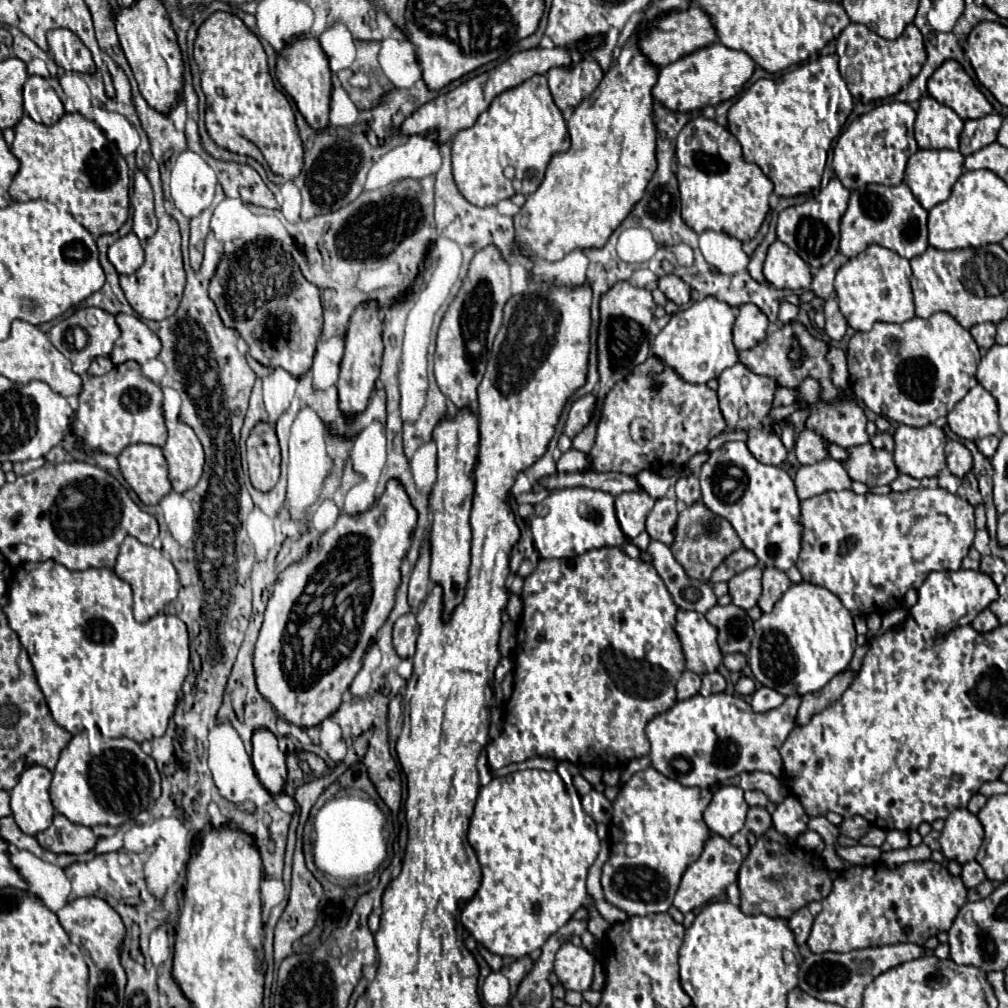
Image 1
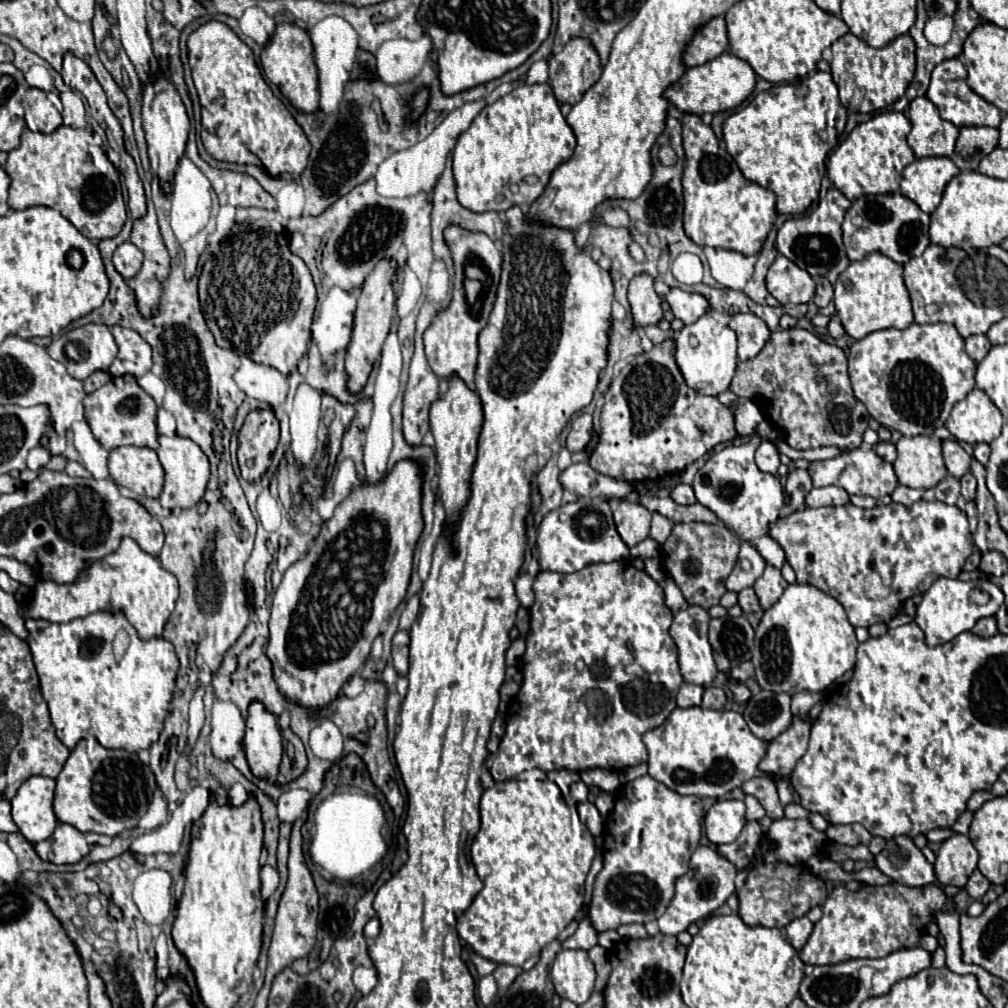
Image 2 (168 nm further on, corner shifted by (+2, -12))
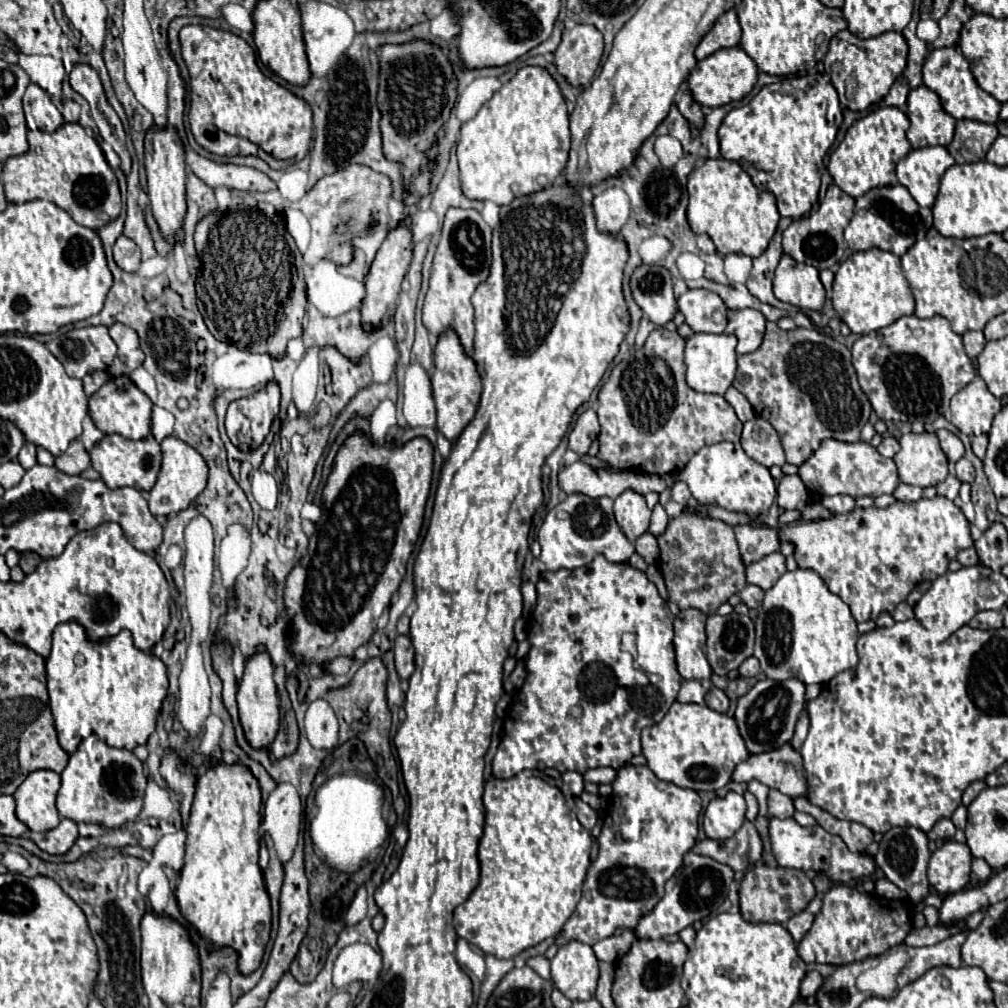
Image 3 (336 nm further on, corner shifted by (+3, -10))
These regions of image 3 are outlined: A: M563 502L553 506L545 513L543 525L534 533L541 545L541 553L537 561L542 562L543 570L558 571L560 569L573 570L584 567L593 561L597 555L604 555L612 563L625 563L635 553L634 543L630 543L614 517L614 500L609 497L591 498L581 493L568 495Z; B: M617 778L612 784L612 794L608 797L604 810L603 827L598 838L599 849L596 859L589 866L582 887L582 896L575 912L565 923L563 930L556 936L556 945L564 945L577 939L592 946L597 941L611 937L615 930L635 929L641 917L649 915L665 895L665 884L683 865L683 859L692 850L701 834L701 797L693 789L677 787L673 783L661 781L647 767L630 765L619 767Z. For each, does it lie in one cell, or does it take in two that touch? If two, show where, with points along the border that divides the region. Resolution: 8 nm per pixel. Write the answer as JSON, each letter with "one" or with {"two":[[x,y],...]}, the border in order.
{"A":"one","B":"one"}

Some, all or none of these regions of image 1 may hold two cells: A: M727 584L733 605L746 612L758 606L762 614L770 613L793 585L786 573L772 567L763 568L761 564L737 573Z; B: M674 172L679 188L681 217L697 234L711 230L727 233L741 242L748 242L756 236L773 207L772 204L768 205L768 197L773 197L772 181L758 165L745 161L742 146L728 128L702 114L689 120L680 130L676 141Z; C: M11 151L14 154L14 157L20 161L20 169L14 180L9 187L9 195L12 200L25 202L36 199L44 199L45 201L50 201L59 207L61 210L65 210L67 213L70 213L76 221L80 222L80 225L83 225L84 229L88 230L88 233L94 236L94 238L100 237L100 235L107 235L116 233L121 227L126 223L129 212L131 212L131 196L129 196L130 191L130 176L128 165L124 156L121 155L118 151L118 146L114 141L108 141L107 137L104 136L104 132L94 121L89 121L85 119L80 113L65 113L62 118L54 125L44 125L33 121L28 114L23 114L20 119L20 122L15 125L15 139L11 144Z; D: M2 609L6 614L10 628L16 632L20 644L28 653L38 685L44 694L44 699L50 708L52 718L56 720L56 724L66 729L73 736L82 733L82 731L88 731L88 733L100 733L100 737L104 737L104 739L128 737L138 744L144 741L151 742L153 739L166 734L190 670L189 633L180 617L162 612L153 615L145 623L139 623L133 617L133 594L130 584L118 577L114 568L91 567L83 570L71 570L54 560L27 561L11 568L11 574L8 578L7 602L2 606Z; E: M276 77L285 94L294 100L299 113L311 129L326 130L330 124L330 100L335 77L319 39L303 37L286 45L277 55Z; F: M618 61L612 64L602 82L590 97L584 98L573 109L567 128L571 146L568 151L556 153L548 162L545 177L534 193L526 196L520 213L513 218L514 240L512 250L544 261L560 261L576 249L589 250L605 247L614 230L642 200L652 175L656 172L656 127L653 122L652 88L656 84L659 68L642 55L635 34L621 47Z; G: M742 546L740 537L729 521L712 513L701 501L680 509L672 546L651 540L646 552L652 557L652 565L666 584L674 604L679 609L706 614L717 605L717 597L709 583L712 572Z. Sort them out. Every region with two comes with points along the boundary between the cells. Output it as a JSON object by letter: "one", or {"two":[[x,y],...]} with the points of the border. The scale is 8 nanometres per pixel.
{"A":{"two":[[763,568],[761,576],[762,589],[757,601],[758,605]]},"B":"one","C":"one","D":"one","E":"one","F":"one","G":{"two":[[671,546],[672,555],[689,576],[693,579],[708,582]]}}

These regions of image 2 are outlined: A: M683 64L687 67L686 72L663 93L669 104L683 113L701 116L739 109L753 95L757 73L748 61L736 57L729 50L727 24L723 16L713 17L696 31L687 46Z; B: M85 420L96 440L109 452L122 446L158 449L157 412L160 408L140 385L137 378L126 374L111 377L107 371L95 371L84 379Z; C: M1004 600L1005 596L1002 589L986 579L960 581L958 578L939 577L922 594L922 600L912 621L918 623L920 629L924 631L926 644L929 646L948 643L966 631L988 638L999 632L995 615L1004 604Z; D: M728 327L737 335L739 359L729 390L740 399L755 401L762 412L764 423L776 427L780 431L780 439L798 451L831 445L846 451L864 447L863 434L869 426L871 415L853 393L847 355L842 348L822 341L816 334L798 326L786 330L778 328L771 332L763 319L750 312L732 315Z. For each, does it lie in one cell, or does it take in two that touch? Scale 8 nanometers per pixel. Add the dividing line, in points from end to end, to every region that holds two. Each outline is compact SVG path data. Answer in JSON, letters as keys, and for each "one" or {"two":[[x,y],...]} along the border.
{"A":{"two":[[728,50],[702,64],[687,68]]},"B":{"two":[[113,378],[110,378],[98,388],[86,394]]},"C":{"two":[[994,616],[983,616],[971,627],[971,630]]},"D":{"two":[[771,332],[763,347],[754,356],[739,361]]}}

